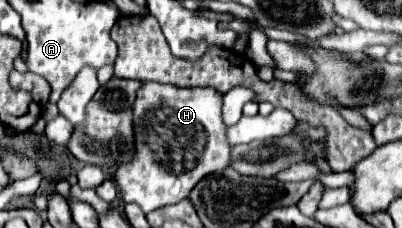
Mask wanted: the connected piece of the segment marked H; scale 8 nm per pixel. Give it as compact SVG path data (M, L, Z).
M142 82L132 108L134 156L118 166L114 182L124 202L140 204L144 212L176 204L208 174L230 164L226 126L220 118L222 94L214 88L176 88L172 84Z

